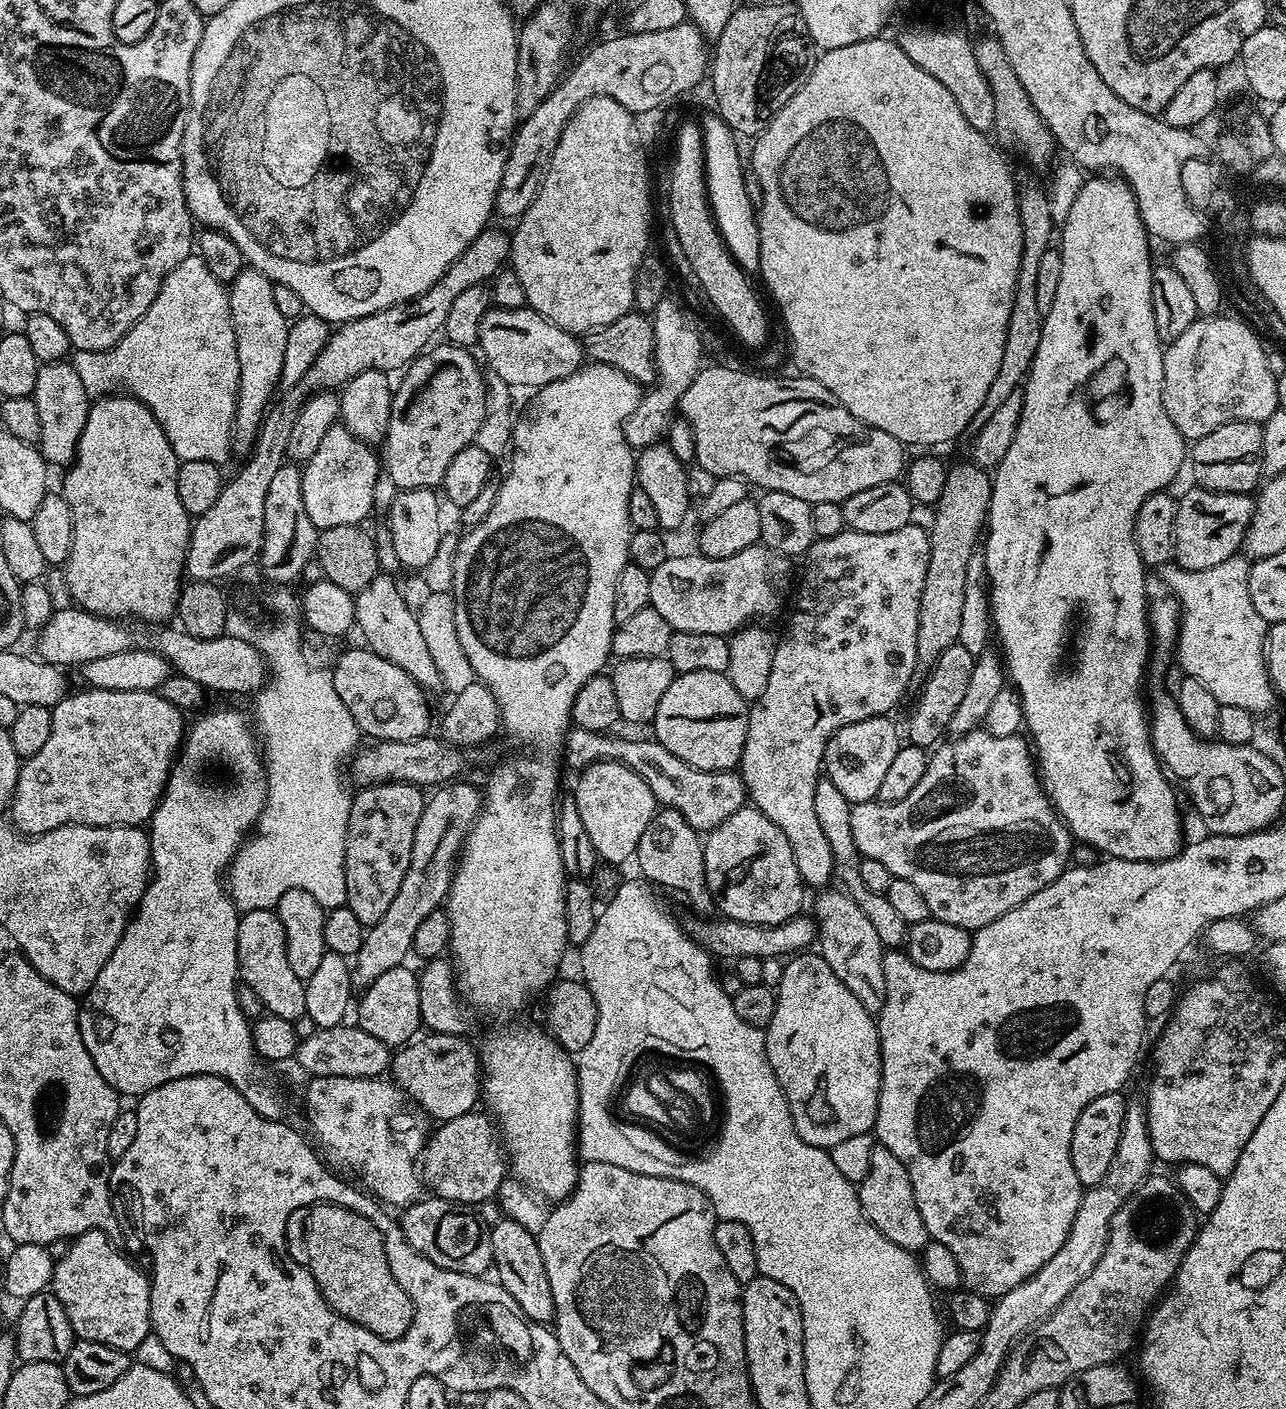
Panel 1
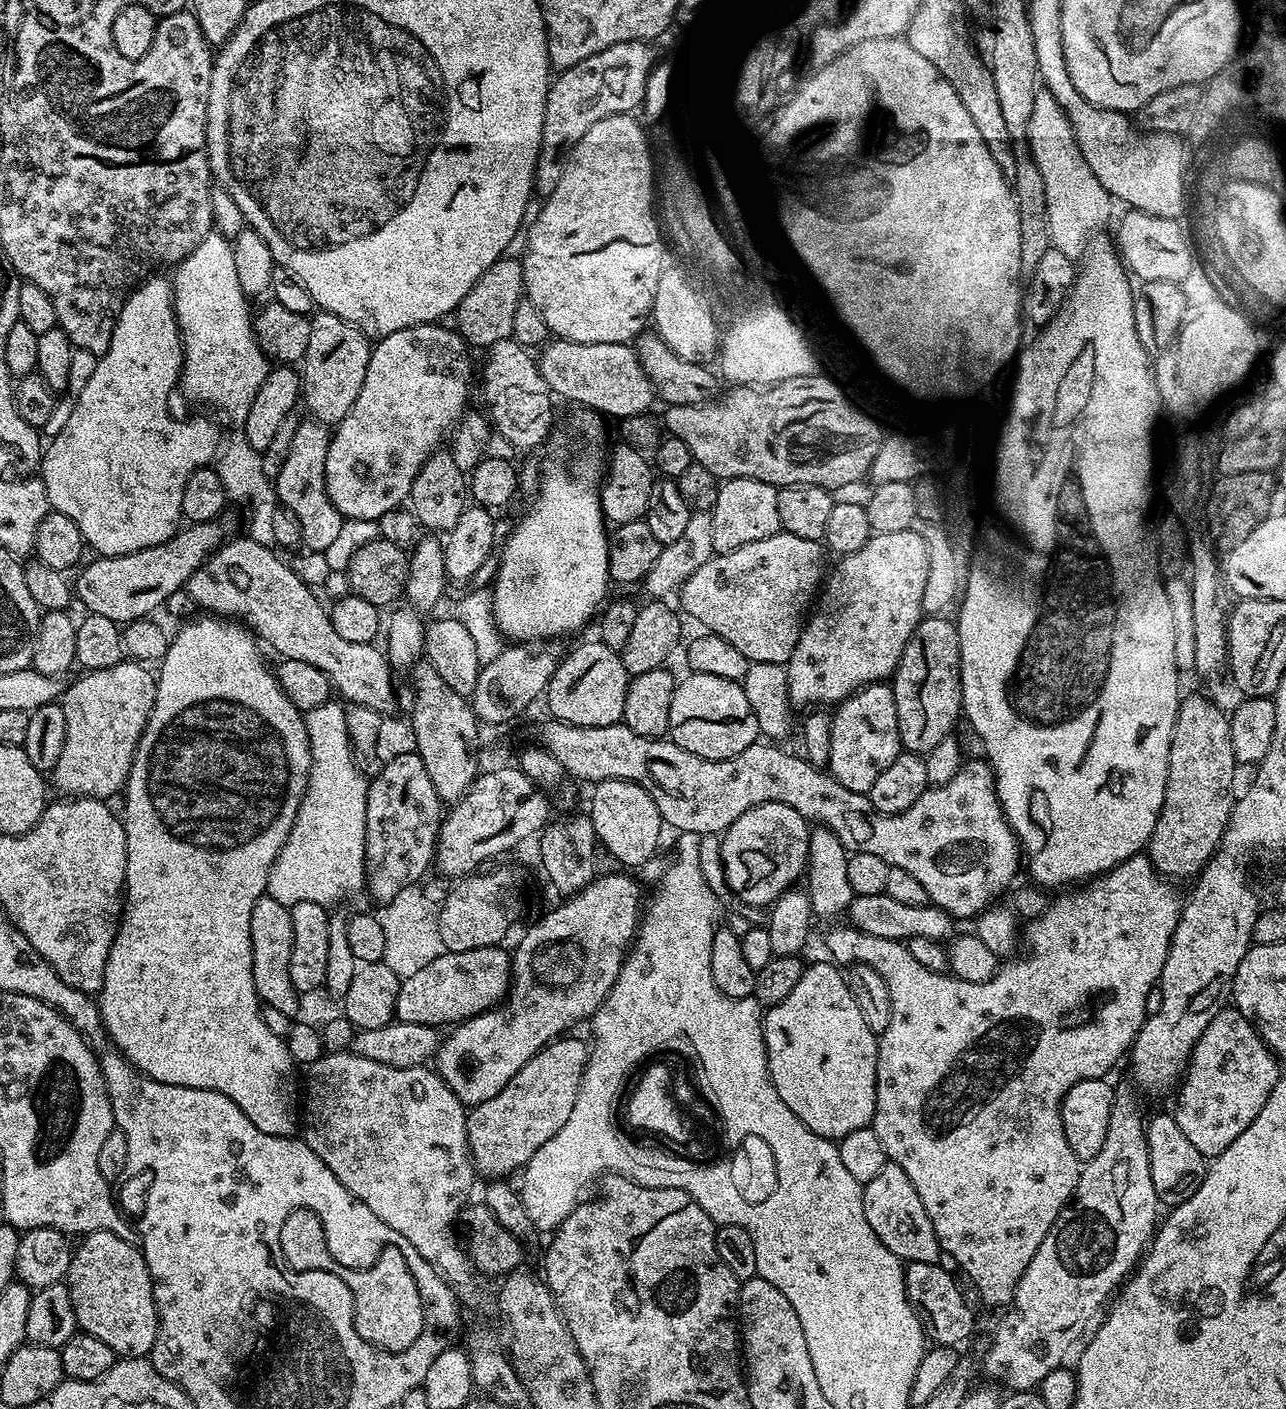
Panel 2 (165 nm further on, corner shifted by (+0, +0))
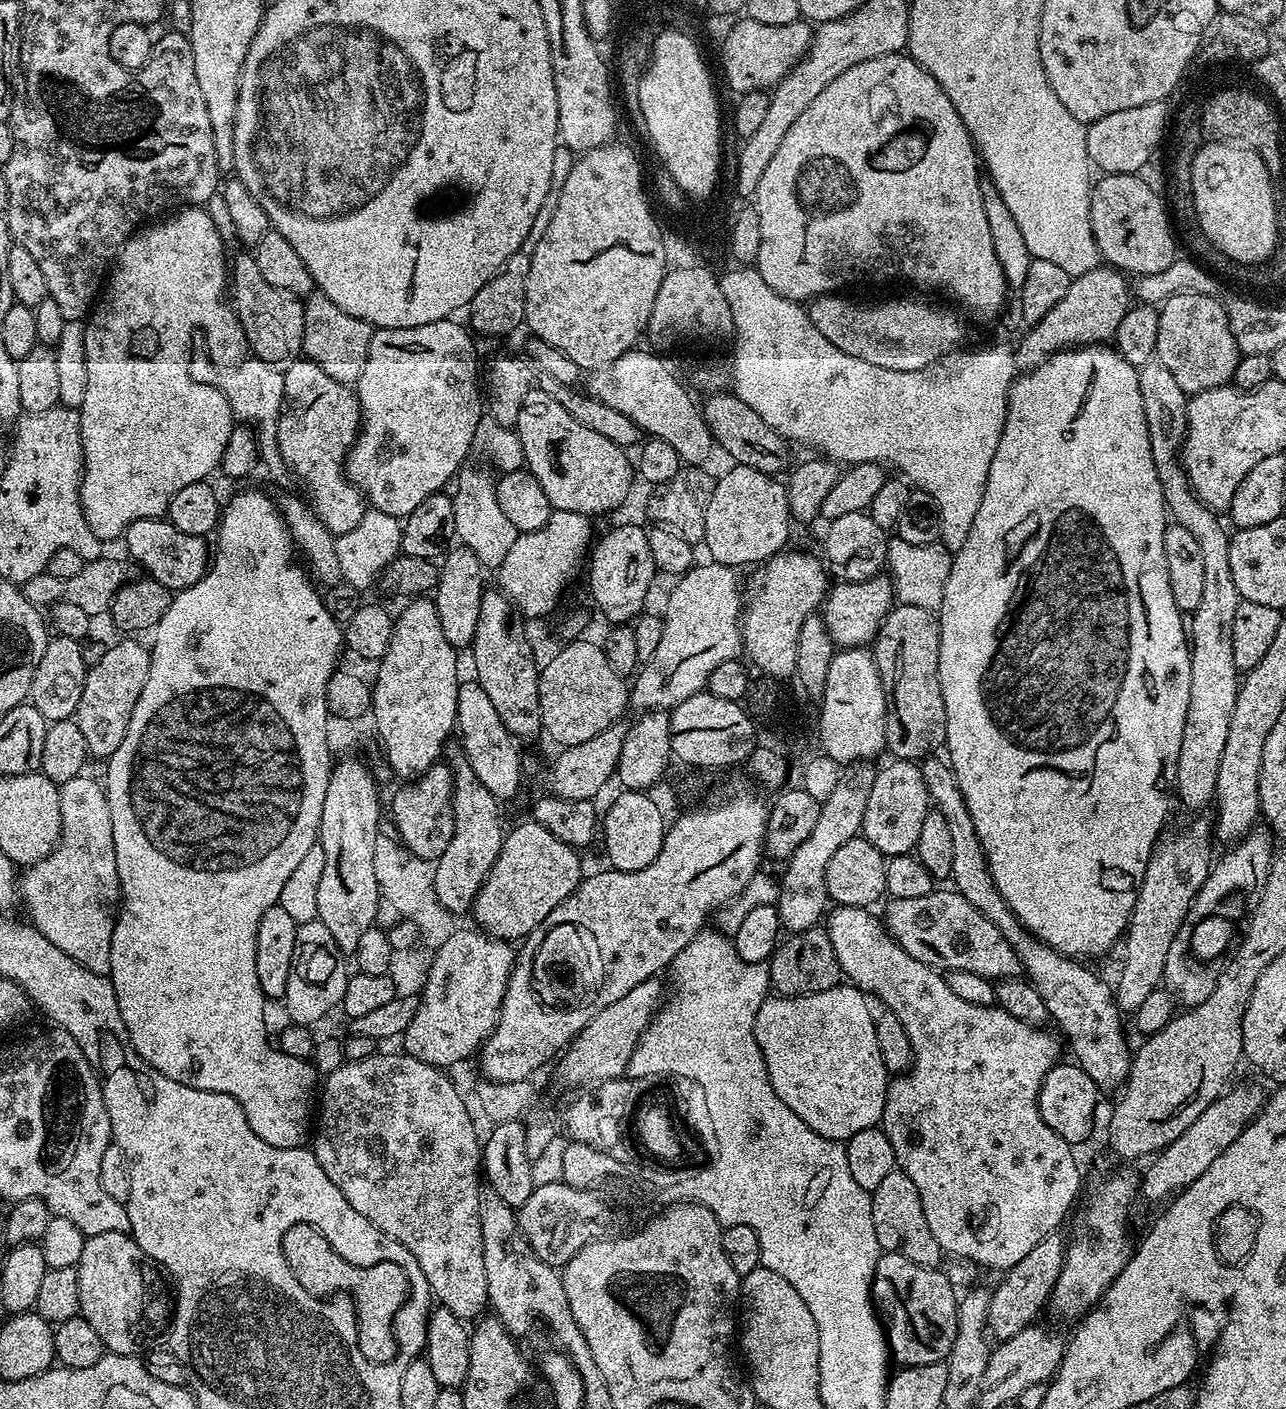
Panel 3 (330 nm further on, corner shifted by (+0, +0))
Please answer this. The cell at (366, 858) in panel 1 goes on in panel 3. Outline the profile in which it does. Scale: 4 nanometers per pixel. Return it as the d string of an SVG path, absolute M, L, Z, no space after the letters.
M437 762L431 768L418 777L415 777L405 788L400 788L396 792L396 797L392 800L392 813L390 819L395 824L400 840L408 847L409 853L413 857L417 856L417 861L434 862L450 846L450 838L454 838L454 826L456 825L456 782L452 775L451 767L447 763Z

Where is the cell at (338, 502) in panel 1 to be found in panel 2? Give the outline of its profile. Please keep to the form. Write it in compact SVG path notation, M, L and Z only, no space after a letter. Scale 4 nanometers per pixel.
M440 322L415 324L413 328L400 328L396 332L390 332L388 337L375 341L370 354L370 362L366 366L366 382L362 382L362 390L358 390L358 398L354 398L354 406L350 406L350 414L346 414L346 418L342 418L342 422L335 425L326 450L326 472L324 474L326 494L330 502L346 518L378 521L387 511L401 507L411 497L412 483L418 470L427 462L429 456L441 447L440 439L443 438L444 431L448 432L466 412L464 403L468 400L468 379L472 376L472 364L468 361L470 348L465 344L464 337L459 331L451 327L450 329L443 328L442 325L443 323Z

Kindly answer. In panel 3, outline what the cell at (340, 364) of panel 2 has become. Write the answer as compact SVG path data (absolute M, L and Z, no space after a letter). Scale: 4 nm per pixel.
M319 290L303 301L305 310L305 334L303 355L313 360L334 382L355 385L362 374L362 366L366 366L368 347L372 341L373 327L362 318L354 318L346 314L346 310L338 310L330 298L326 298Z

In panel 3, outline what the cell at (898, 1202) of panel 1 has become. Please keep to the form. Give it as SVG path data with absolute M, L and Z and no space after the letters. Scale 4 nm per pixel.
M899 1170L886 1174L886 1179L871 1192L874 1234L878 1234L878 1246L884 1252L897 1252L918 1266L937 1267L942 1250L926 1222L926 1210L922 1210L922 1198L918 1198L918 1186Z

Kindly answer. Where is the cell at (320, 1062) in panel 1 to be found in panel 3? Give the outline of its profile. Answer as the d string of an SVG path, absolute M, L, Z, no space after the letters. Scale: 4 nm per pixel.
M475 927L463 928L452 932L450 938L446 938L446 942L442 942L442 946L435 949L428 966L428 981L418 997L416 1013L402 1037L403 1051L407 1055L433 1064L441 1070L448 1070L451 1064L460 1064L467 1056L475 1057L479 1053L500 1016L502 998L506 994L506 986L510 982L512 966L517 957L509 941L499 940Z

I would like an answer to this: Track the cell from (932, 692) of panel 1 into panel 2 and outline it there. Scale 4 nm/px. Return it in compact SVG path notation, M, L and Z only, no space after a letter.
M943 615L921 619L918 627L912 631L906 642L906 650L902 650L902 658L898 662L890 687L894 694L894 706L898 706L898 730L901 745L907 751L927 754L938 746L947 736L953 735L952 727L962 716L960 706L960 643L956 633L956 625Z

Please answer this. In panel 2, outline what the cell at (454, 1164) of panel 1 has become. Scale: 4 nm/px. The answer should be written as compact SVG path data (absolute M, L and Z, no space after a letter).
M572 1034L553 1040L541 1052L534 1054L534 1058L530 1058L530 1062L526 1062L526 1066L522 1066L522 1070L510 1078L508 1085L494 1094L494 1098L486 1098L486 1102L475 1105L468 1112L468 1155L472 1158L473 1169L479 1175L481 1172L484 1178L504 1178L509 1175L507 1172L515 1168L516 1171L523 1169L530 1158L534 1158L534 1154L538 1154L538 1150L542 1150L542 1146L546 1146L546 1142L550 1142L550 1138L554 1138L554 1134L566 1126L566 1118L570 1118L570 1110L574 1110L574 1098L578 1098L589 1051L589 1045L585 1041L583 1044L575 1040Z

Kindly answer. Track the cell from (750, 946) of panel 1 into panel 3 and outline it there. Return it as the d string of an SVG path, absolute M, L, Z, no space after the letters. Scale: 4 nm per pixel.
M934 890L926 894L926 898L898 898L887 901L888 909L882 915L882 923L888 929L888 935L918 962L929 965L937 970L970 970L970 974L984 976L993 982L1005 978L1016 978L1021 975L1020 959L1015 950L1002 938L1002 932L990 918L986 918L966 898L962 898L955 890L940 892Z

